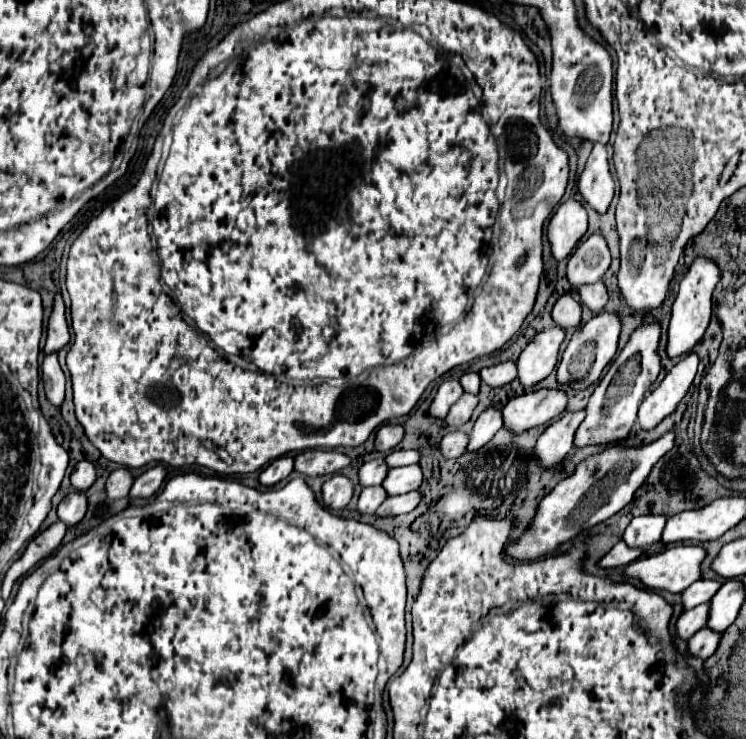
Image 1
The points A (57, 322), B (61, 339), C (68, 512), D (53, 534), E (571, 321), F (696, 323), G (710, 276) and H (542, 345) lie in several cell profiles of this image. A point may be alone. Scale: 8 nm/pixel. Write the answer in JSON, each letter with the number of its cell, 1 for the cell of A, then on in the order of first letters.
{"A":1,"B":1,"C":2,"D":3,"E":4,"F":5,"G":5,"H":6}

